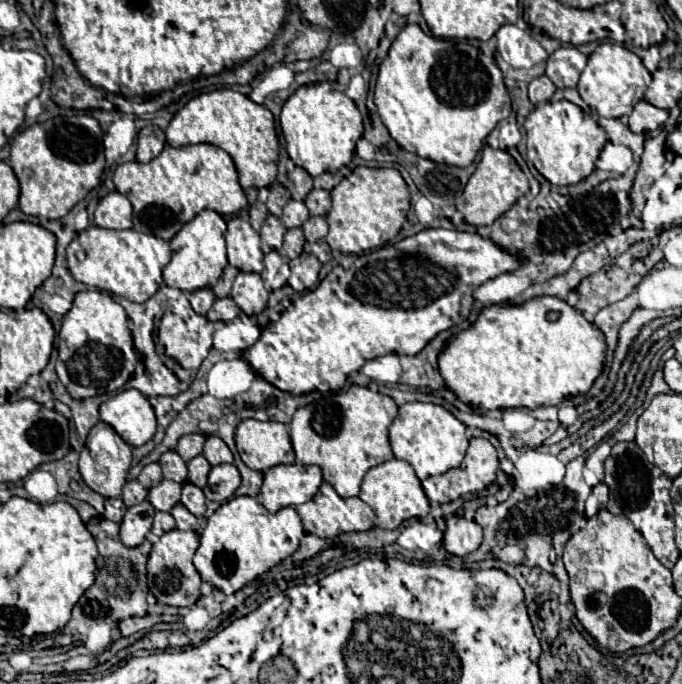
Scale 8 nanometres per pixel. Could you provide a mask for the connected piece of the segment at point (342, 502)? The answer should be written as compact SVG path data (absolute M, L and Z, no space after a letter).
M323 483L319 487L319 493L309 503L295 507L295 511L301 517L304 530L323 539L337 537L341 533L351 533L351 531L369 531L375 527L375 513L367 503L363 503L359 497L341 499L329 483Z

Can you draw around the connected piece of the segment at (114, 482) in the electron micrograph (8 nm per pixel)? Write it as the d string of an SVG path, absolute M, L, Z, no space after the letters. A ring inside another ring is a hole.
M117 435L117 447L119 447L119 459L113 461L107 469L99 471L95 459L91 457L89 449L81 451L79 459L79 471L89 487L93 491L101 493L103 497L121 497L121 489L127 477L127 471L131 467L133 455L131 455L131 445L127 445L119 435Z

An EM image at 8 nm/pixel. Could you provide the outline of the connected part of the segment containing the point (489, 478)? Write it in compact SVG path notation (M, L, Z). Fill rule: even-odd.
M471 439L461 467L457 467L453 471L447 471L445 475L425 479L422 481L422 487L431 504L449 503L449 501L457 499L461 495L475 493L475 491L481 491L481 489L493 485L497 481L497 475L495 475L497 469L499 469L499 459L497 459L495 447L487 439Z

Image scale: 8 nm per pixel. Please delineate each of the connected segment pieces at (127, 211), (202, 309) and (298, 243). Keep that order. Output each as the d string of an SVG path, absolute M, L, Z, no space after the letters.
M113 191L107 197L103 197L95 209L95 225L105 227L105 229L129 229L133 215L131 201Z
M199 289L199 291L193 291L189 295L189 301L191 301L191 307L199 313L199 315L207 315L209 307L213 305L215 301L215 295L211 289Z
M297 227L297 229L287 229L285 233L285 243L283 243L283 249L281 253L289 259L295 259L301 251L303 251L303 245L305 245L305 237L303 237L303 231Z

